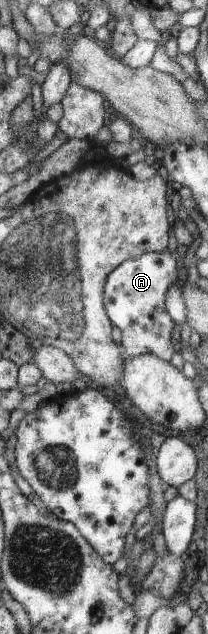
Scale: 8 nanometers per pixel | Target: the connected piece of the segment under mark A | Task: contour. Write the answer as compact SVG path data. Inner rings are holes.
M169 249L164 252L147 252L136 260L126 260L106 279L104 298L105 308L110 320L122 333L122 350L126 358L134 358L141 354L154 354L171 362L174 356L172 330L174 320L166 311L166 292L172 284L177 284L181 262L176 253Z

